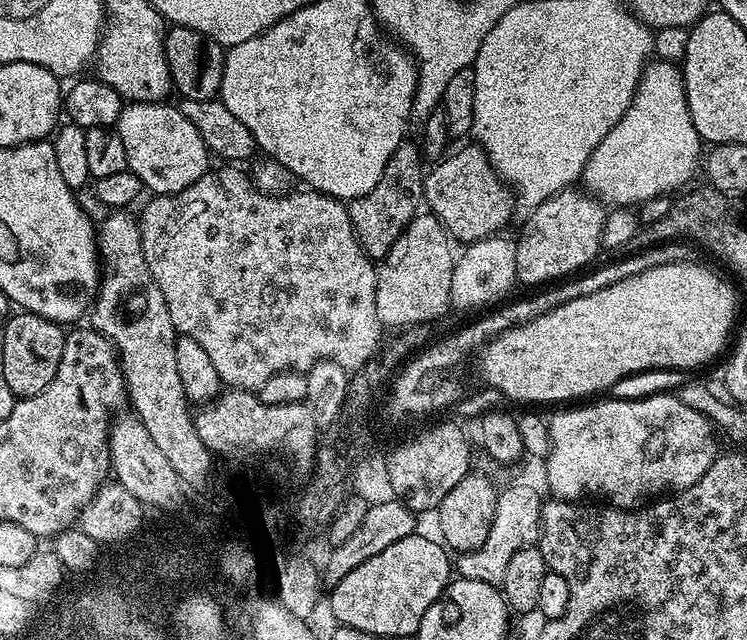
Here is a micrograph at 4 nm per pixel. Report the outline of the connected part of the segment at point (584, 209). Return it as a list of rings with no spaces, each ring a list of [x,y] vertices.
[[[576,190],[560,192],[527,213],[528,221],[520,232],[520,238],[515,241],[516,279],[521,285],[524,283],[544,286],[549,282],[571,277],[587,269],[592,264],[591,260],[596,255],[601,255],[600,235],[605,205],[583,191],[572,191]]]

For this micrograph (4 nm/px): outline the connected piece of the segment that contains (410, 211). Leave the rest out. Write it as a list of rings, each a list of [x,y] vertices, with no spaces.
[[[411,142],[399,144],[394,154],[390,154],[390,162],[386,162],[386,170],[382,170],[382,178],[378,178],[374,190],[370,190],[370,194],[362,194],[356,200],[347,201],[346,207],[356,237],[360,239],[365,254],[371,256],[373,261],[384,260],[408,223],[421,211],[426,168],[420,165],[420,160],[422,152],[417,145],[415,148]]]

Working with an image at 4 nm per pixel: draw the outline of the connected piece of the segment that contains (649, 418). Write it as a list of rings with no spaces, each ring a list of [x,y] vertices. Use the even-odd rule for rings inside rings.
[[[676,394],[648,396],[645,400],[599,400],[585,403],[588,404],[585,408],[569,407],[572,408],[569,412],[560,412],[548,420],[548,488],[555,499],[580,502],[592,498],[588,496],[601,496],[604,499],[601,501],[613,508],[632,510],[649,498],[660,498],[694,486],[716,460],[717,433],[712,421],[680,402]]]

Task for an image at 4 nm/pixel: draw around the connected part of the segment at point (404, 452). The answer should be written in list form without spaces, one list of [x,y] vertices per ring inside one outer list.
[[[436,424],[433,428],[418,433],[413,440],[402,441],[392,453],[387,453],[386,459],[396,499],[401,500],[410,511],[417,514],[435,513],[440,507],[442,498],[446,498],[446,494],[450,494],[450,490],[454,490],[454,486],[458,486],[458,482],[462,482],[462,478],[470,472],[468,440],[464,437],[463,430],[456,424]]]

